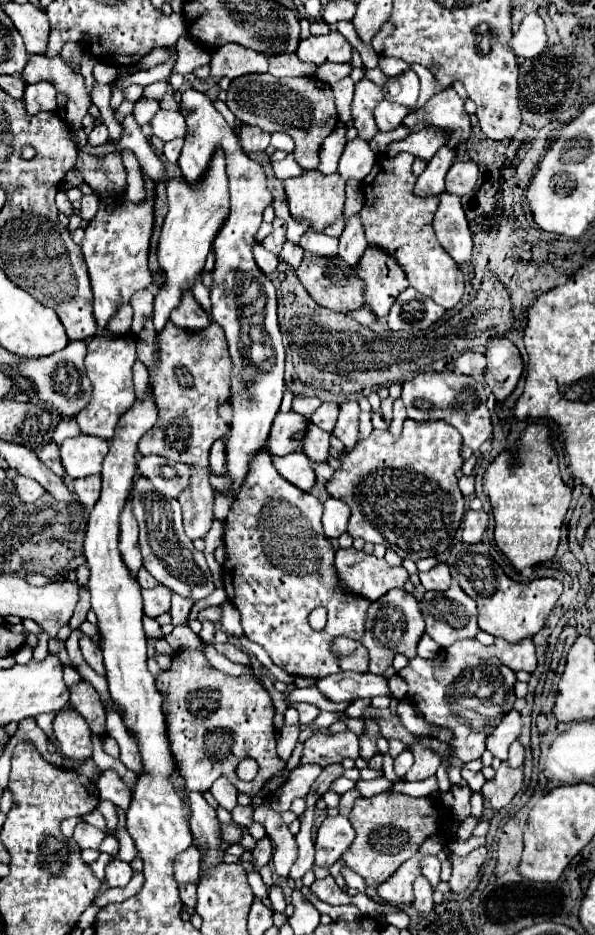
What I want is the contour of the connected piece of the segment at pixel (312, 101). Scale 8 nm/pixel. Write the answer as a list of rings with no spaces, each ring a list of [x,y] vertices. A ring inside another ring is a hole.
[[[270,73],[242,75],[232,79],[226,105],[242,123],[256,125],[266,133],[274,133],[274,131],[288,133],[296,143],[294,157],[302,169],[318,169],[320,145],[338,125],[338,113],[330,85],[314,77],[278,79],[272,77]]]

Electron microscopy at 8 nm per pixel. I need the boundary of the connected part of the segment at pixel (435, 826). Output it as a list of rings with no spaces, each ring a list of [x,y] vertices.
[[[394,791],[380,793],[370,799],[358,797],[350,815],[350,823],[356,831],[356,839],[342,855],[342,859],[360,877],[376,883],[390,879],[404,861],[414,857],[426,837],[452,835],[450,819],[446,817],[440,801],[434,803],[432,797],[410,797]]]

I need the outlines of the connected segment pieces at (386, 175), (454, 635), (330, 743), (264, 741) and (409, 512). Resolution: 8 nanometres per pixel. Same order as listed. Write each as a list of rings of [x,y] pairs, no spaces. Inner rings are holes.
[[[398,153],[396,157],[382,157],[382,161],[376,161],[370,175],[362,181],[364,207],[360,217],[368,243],[378,245],[398,259],[398,263],[408,273],[410,287],[422,295],[432,297],[438,305],[452,309],[464,295],[464,277],[452,257],[438,243],[432,229],[432,219],[440,205],[440,195],[418,197],[414,193],[416,175],[412,173],[412,161],[412,153]]]
[[[456,583],[446,591],[426,591],[420,609],[426,619],[426,633],[440,647],[476,637],[476,603]]]
[[[350,729],[334,735],[314,733],[308,739],[302,763],[318,763],[326,767],[330,763],[340,763],[344,757],[358,759],[358,735]]]
[[[184,649],[174,655],[172,667],[156,677],[156,685],[164,697],[162,709],[170,747],[176,755],[180,777],[190,791],[204,793],[220,775],[226,775],[240,793],[254,797],[274,773],[284,769],[284,761],[276,755],[272,697],[254,675],[234,677],[222,673],[208,665],[202,651]],[[244,757],[252,757],[260,765],[254,781],[242,781],[236,775],[236,767]]]
[[[404,421],[400,439],[394,439],[388,431],[374,429],[370,439],[360,441],[350,453],[342,457],[342,469],[326,483],[332,497],[342,499],[352,509],[348,521],[348,533],[362,537],[370,543],[382,543],[386,549],[396,551],[402,559],[424,559],[444,553],[460,527],[464,517],[464,497],[458,489],[456,471],[462,467],[460,457],[462,439],[460,433],[446,421]]]

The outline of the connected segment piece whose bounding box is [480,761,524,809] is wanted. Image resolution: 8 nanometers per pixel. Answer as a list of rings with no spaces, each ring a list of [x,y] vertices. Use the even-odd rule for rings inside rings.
[[[502,761],[502,765],[496,771],[496,777],[492,781],[486,781],[480,793],[490,799],[494,809],[502,809],[514,799],[522,783],[524,783],[524,769],[522,767],[512,769],[506,761]]]

